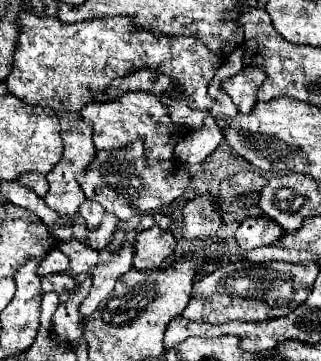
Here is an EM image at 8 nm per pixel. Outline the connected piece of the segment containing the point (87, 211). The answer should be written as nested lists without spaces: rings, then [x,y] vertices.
[[[86,199],[86,201],[80,205],[78,213],[80,213],[80,217],[84,217],[84,219],[86,219],[88,229],[90,229],[90,231],[96,231],[96,227],[102,223],[104,207],[102,207],[100,203],[92,201],[92,199]]]

